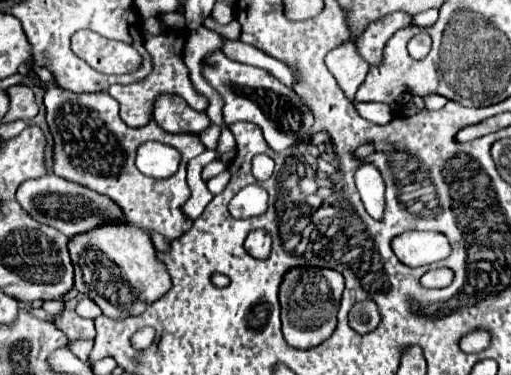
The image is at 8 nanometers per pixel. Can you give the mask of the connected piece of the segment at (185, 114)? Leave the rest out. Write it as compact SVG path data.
M164 94L156 98L154 122L164 132L170 134L182 134L182 132L200 134L210 126L210 120L204 112L192 110L180 96L172 96L172 94Z

